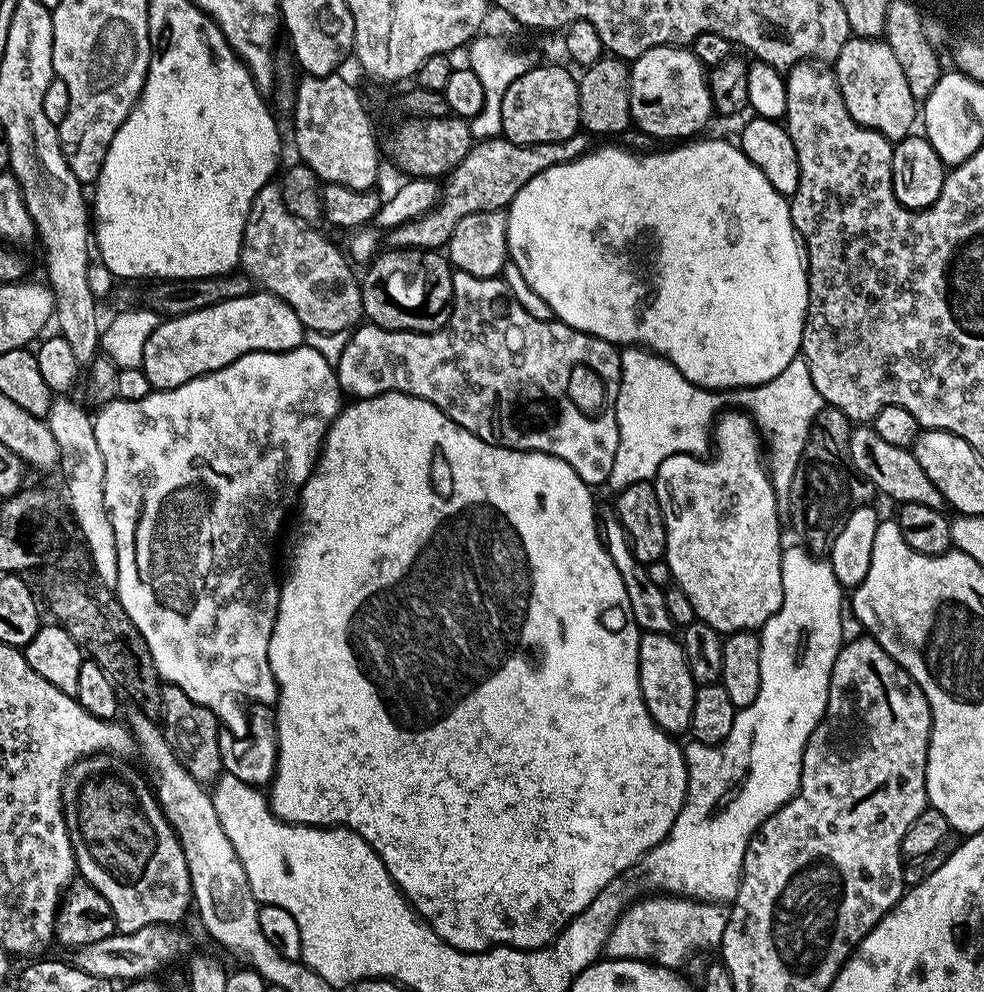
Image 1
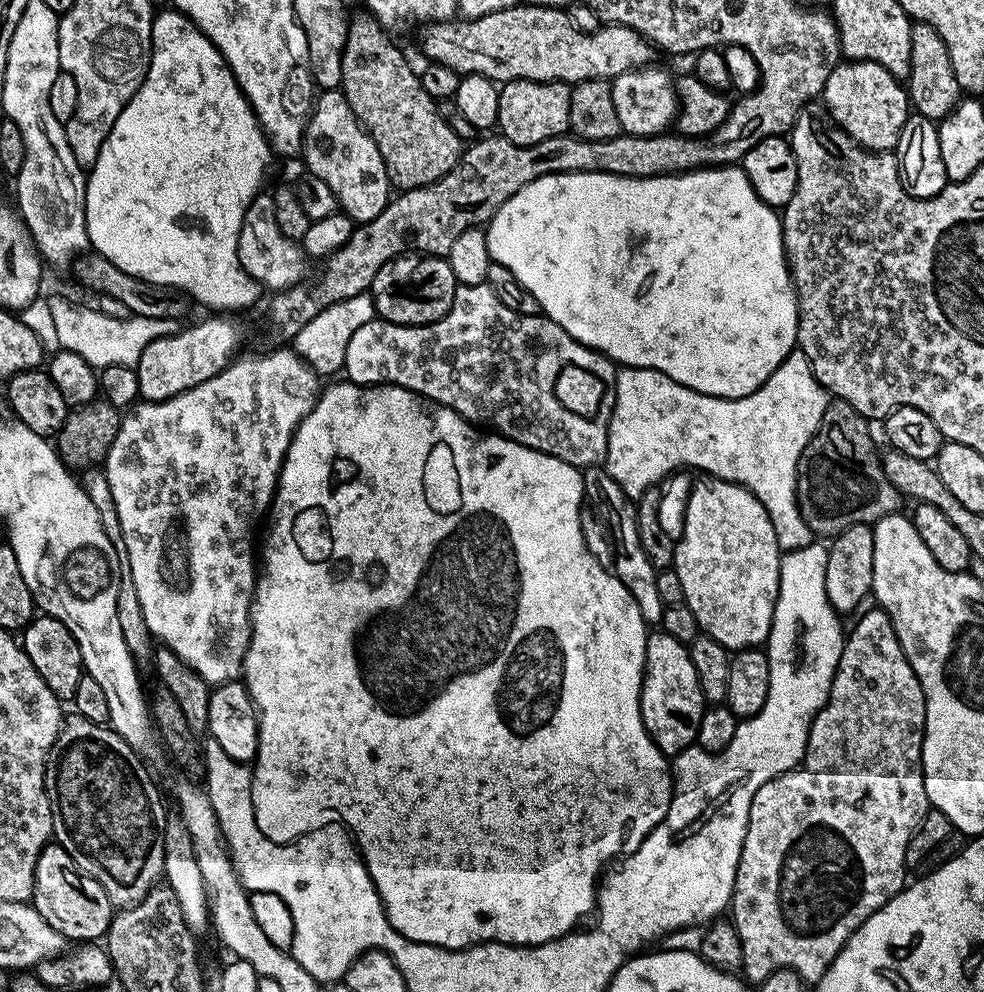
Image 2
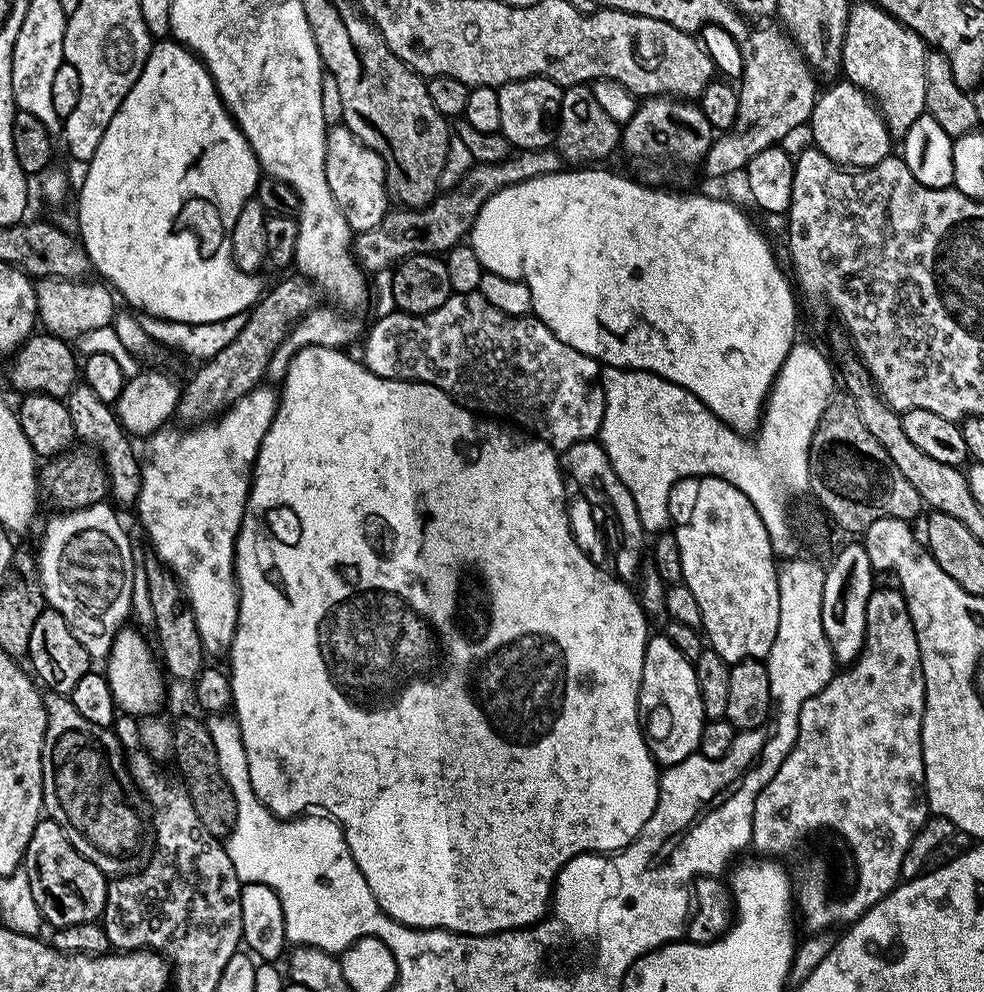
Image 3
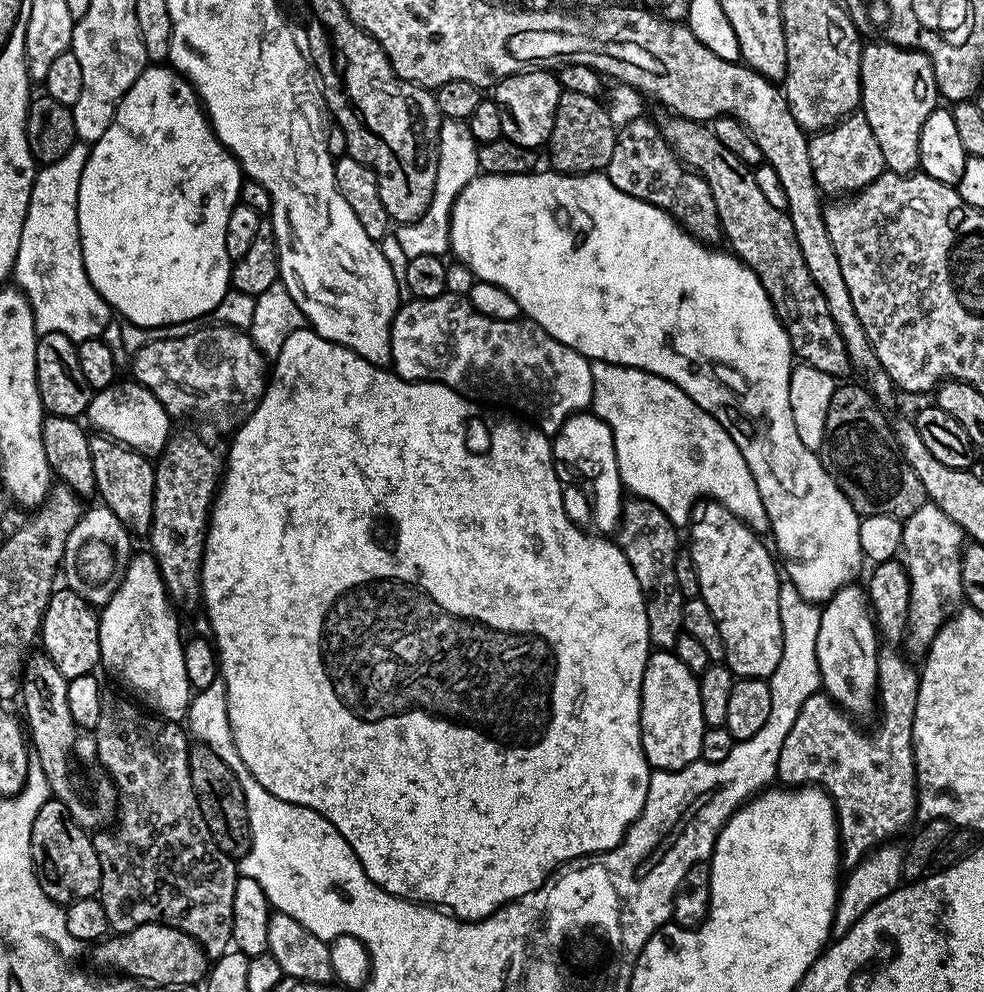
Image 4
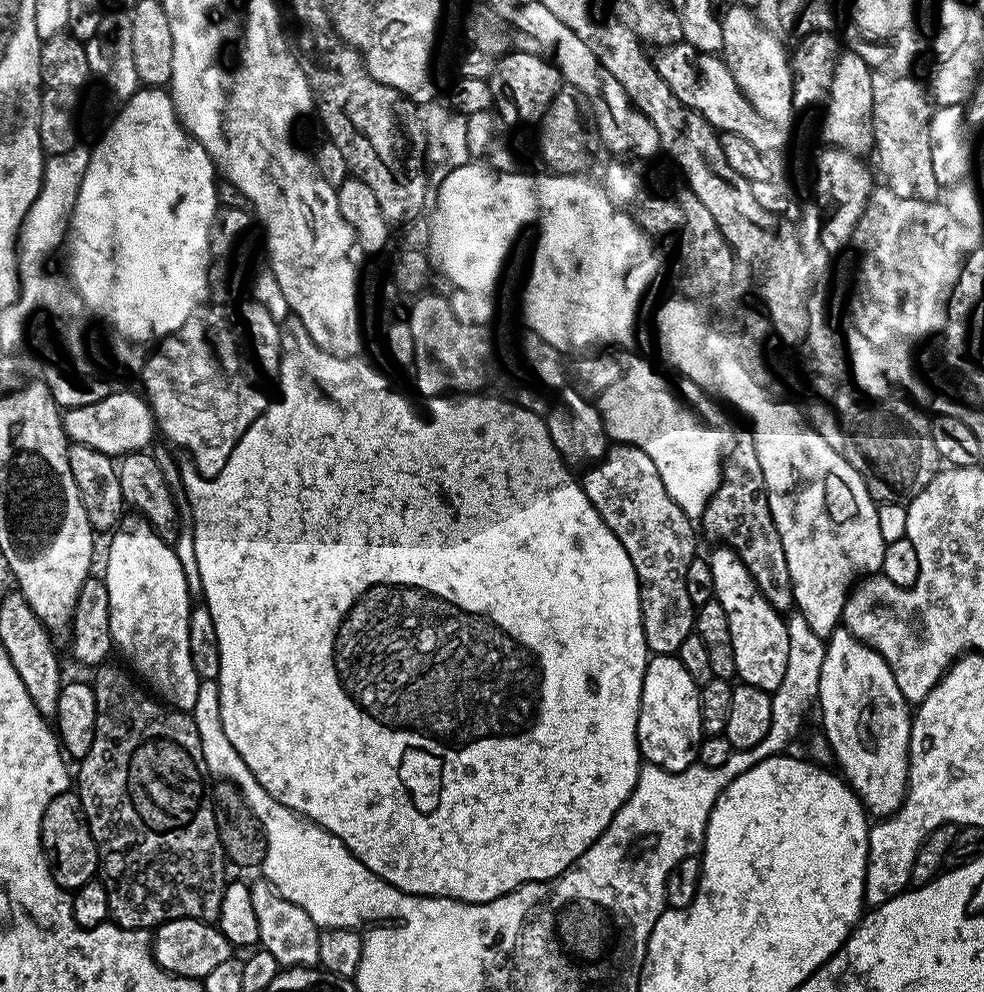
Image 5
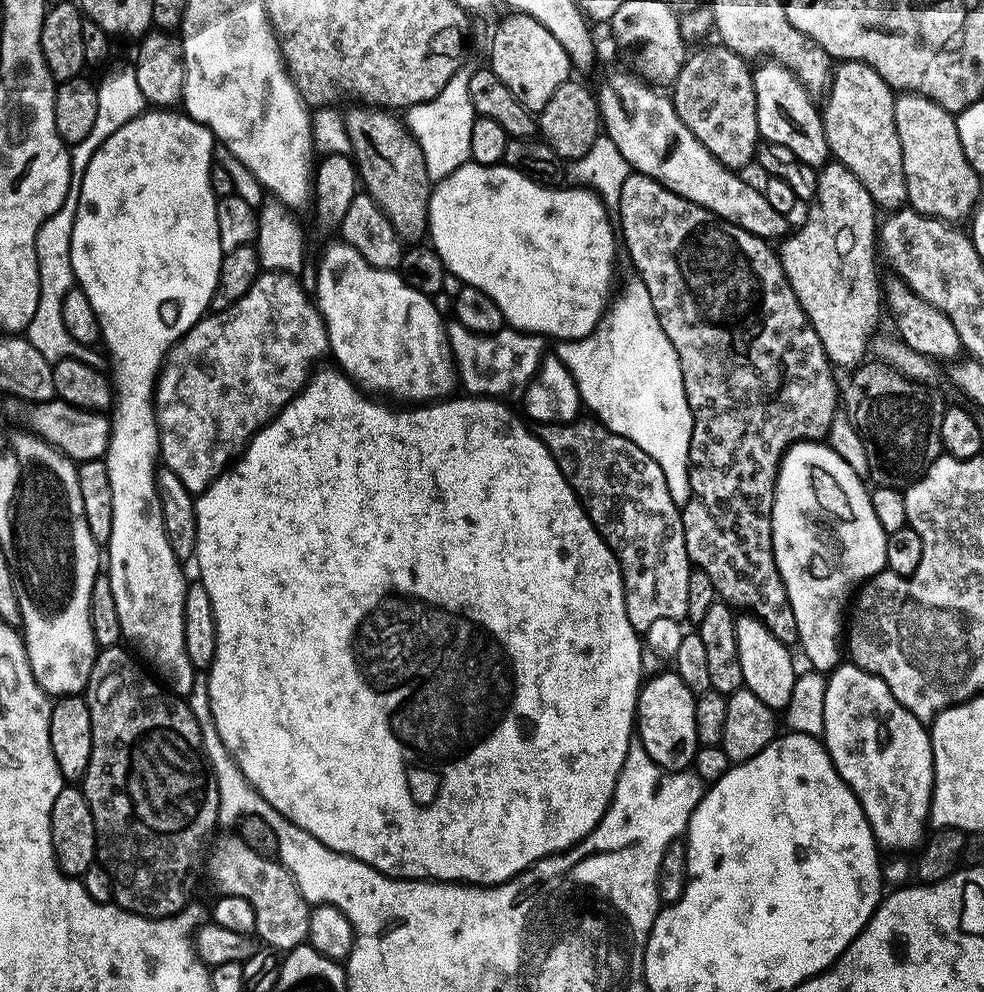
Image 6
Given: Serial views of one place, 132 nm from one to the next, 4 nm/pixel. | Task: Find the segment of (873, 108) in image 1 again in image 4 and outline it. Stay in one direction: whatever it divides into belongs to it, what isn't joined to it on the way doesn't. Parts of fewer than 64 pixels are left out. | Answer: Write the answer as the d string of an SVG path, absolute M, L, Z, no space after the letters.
M862 114L846 116L832 127L824 129L823 132L815 133L809 139L808 149L810 150L810 166L814 170L816 184L824 194L828 194L828 192L848 192L844 194L862 192L866 186L870 186L870 182L877 180L886 171L882 149L878 147L878 141L874 139L874 130L870 130L870 122L866 122L866 118Z

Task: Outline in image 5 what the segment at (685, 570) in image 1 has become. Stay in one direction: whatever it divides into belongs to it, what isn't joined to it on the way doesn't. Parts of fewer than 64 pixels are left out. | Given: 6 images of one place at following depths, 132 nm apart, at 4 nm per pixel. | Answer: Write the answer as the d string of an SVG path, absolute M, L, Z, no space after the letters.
M716 546L706 556L712 575L712 594L726 610L726 622L730 622L730 646L734 646L736 676L743 683L758 686L769 694L778 690L786 674L786 661L790 655L790 638L785 617L770 606L770 602L758 590L750 570L727 546Z

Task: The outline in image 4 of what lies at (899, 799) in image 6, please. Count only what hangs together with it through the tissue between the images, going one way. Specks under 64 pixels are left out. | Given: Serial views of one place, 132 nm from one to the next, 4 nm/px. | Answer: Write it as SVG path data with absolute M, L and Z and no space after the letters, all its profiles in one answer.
M863 587L838 590L820 608L818 666L823 691L853 718L873 715L878 704L878 629Z

